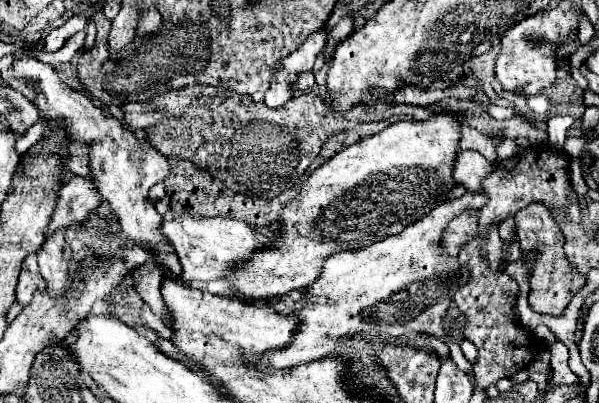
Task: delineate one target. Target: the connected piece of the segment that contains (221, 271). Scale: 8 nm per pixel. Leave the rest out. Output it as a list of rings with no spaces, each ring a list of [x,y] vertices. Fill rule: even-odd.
[[[184,213],[184,215],[174,217],[170,221],[162,221],[160,233],[176,249],[178,261],[182,265],[182,279],[184,281],[222,279],[228,273],[228,267],[232,267],[232,263],[238,263],[240,259],[248,259],[248,255],[256,247],[264,247],[268,243],[266,237],[264,237],[264,241],[260,241],[252,233],[250,225],[246,225],[240,219],[194,217],[190,213]]]

